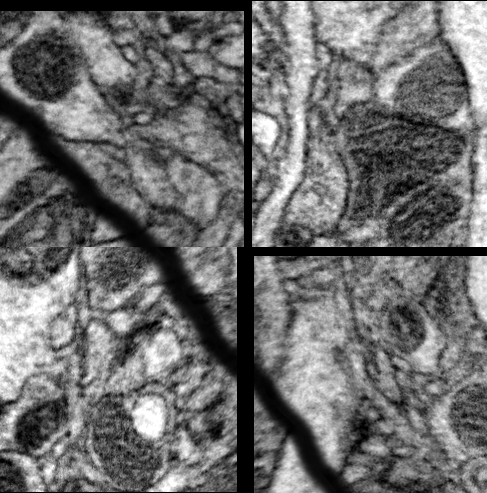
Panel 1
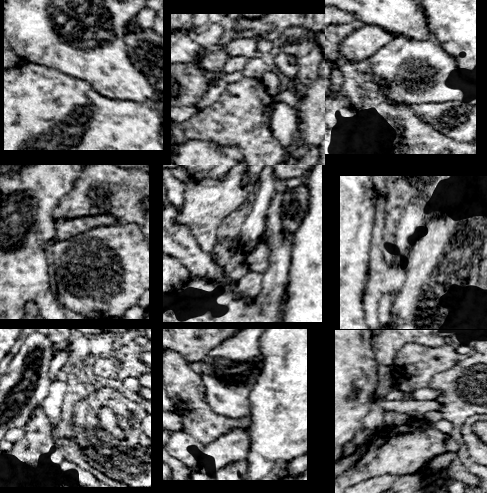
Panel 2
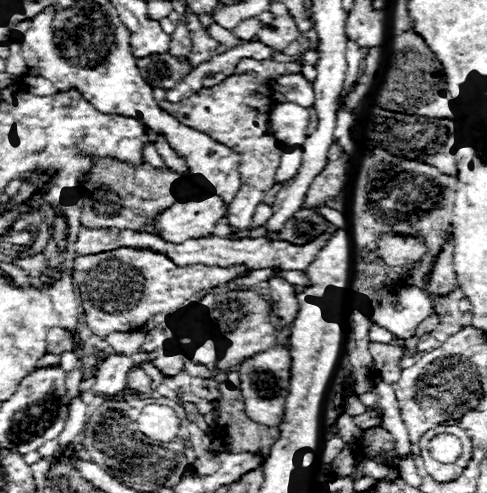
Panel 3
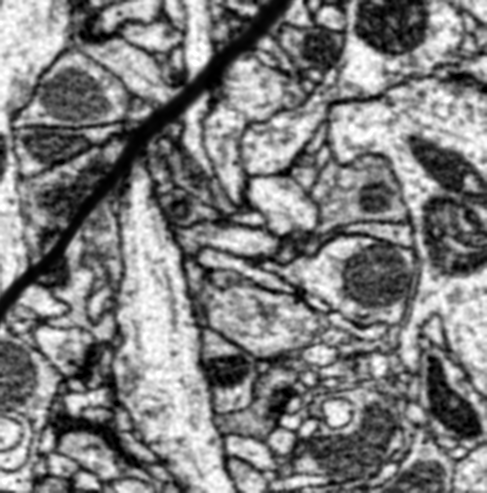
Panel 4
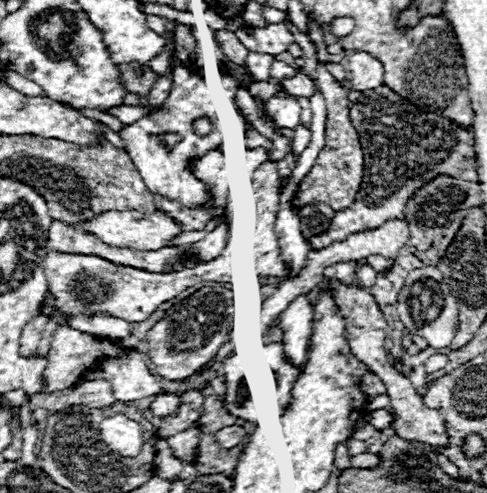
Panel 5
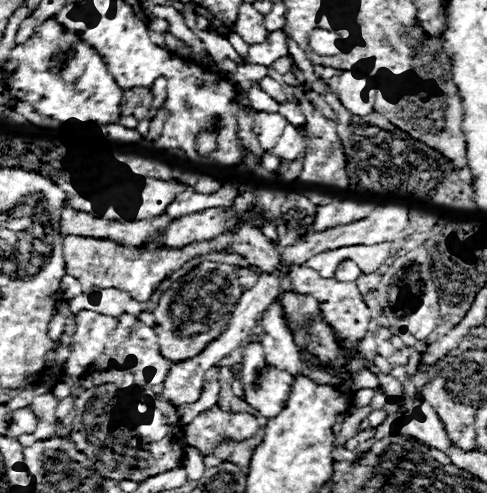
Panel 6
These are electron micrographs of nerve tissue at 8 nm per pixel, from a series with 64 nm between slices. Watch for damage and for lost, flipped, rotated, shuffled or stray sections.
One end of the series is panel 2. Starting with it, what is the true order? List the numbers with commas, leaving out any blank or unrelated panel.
2, 4, 3, 1, 5, 6

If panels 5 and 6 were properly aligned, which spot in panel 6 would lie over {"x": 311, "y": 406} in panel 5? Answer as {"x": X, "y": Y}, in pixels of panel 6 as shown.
{"x": 305, "y": 403}

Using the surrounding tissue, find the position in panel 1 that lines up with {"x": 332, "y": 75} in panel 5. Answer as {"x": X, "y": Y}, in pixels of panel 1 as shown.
{"x": 316, "y": 83}

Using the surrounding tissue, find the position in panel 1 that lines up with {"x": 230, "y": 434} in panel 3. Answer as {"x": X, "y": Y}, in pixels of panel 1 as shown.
{"x": 222, "y": 411}

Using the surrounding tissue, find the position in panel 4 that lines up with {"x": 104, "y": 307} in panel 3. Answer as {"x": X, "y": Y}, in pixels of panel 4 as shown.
{"x": 387, "y": 298}

